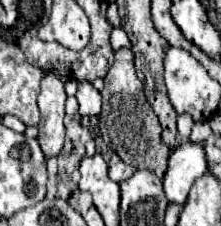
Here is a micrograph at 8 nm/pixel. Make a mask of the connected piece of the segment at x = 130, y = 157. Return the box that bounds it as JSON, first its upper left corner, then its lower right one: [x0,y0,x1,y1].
[99,48,169,178]

